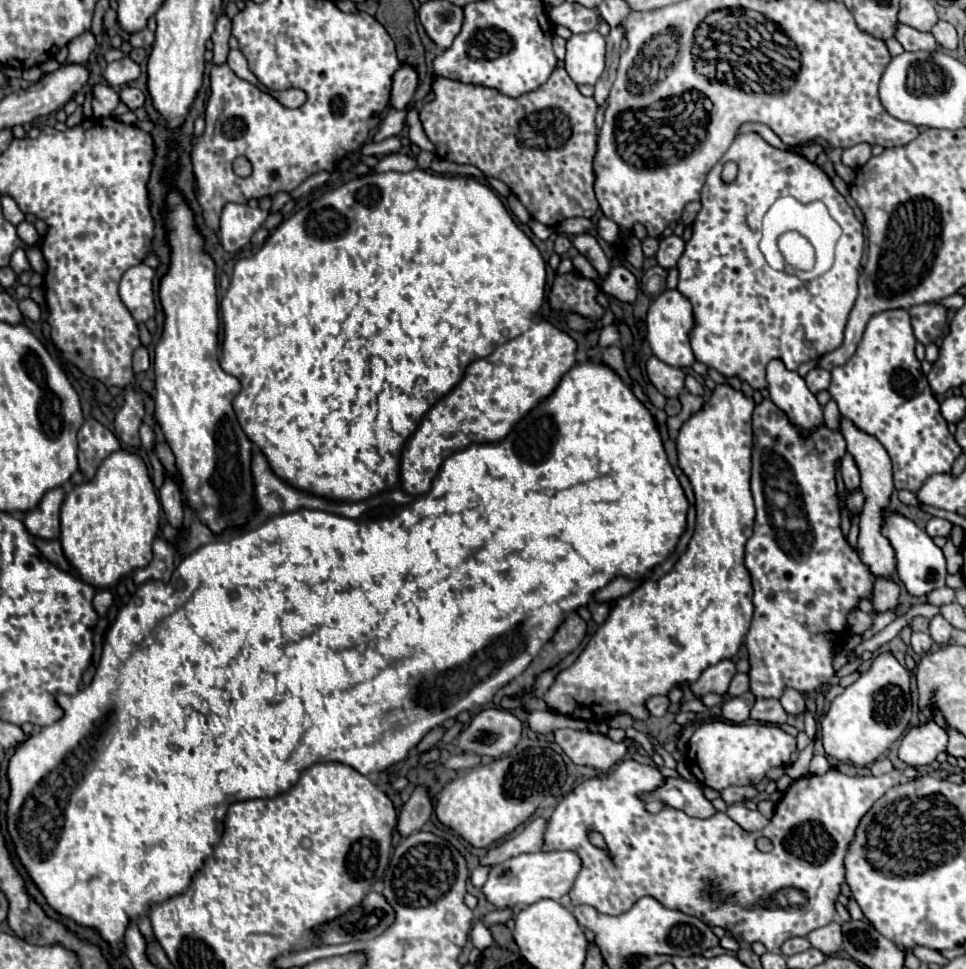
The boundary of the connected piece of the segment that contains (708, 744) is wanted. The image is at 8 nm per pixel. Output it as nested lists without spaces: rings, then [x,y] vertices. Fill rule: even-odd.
[[[709,722],[701,724],[687,748],[687,766],[693,776],[713,788],[723,790],[727,786],[747,786],[759,782],[765,772],[773,766],[787,766],[791,754],[797,750],[793,736],[771,724],[731,724],[731,722]]]

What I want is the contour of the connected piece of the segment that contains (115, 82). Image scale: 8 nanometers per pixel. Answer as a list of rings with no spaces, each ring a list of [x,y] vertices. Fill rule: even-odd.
[[[125,56],[123,60],[107,64],[103,76],[111,86],[125,86],[125,84],[139,78],[139,64],[135,64],[133,60],[127,60],[127,58],[129,56]]]

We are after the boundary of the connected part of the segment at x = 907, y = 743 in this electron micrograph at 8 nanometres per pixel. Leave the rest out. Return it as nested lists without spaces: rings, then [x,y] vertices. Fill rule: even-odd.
[[[933,720],[909,728],[901,738],[899,758],[909,766],[927,766],[947,748],[947,734]]]

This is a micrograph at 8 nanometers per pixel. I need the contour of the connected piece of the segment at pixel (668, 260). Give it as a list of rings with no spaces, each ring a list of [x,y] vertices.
[[[671,234],[669,238],[661,238],[659,250],[655,254],[657,264],[661,268],[675,268],[675,264],[679,260],[679,256],[683,254],[683,250],[685,250],[685,242],[679,236]]]

